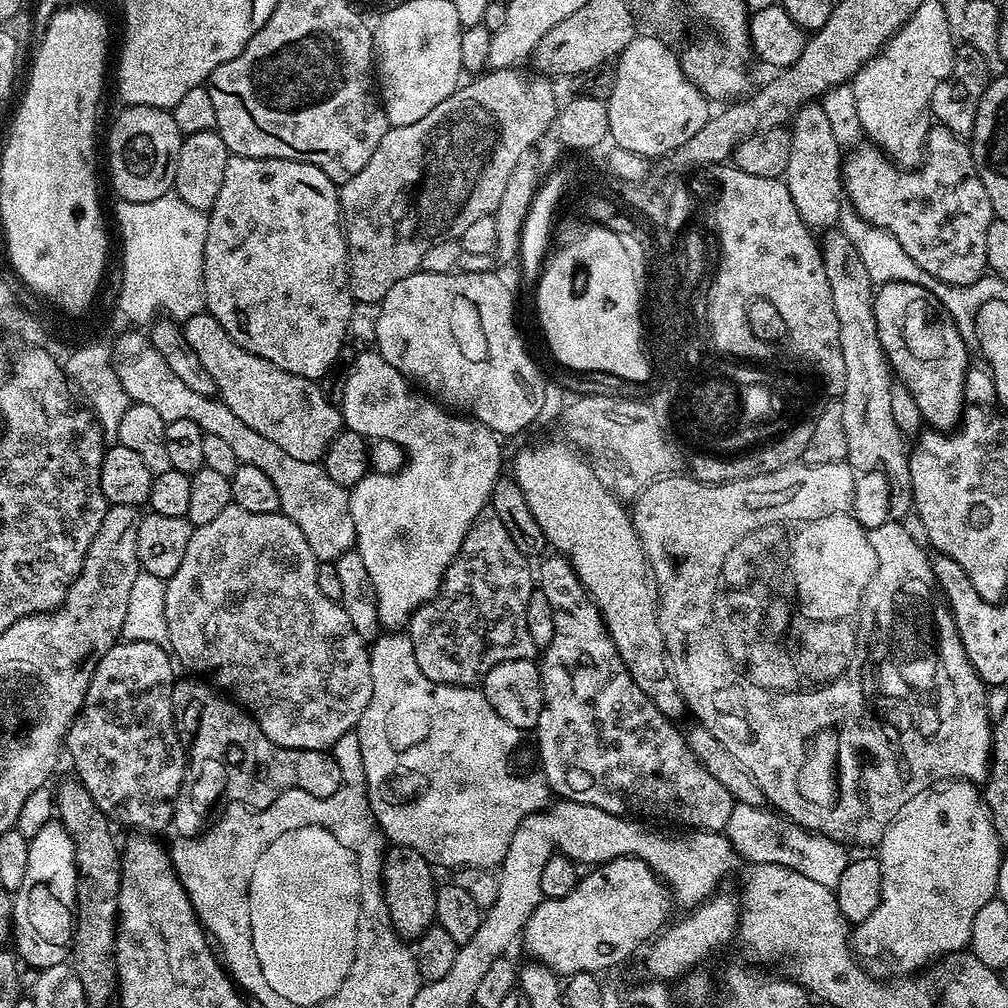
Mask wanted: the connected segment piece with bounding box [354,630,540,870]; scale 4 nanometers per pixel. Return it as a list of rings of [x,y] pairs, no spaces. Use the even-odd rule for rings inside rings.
[[[388,630],[383,634],[376,637],[375,640],[371,641],[370,651],[368,654],[370,658],[370,678],[372,679],[372,689],[370,690],[370,702],[366,702],[366,710],[362,710],[362,718],[358,723],[356,723],[355,731],[358,734],[358,746],[362,746],[362,766],[364,767],[364,773],[366,774],[366,784],[368,785],[368,801],[372,807],[372,813],[374,818],[378,822],[380,831],[383,832],[385,841],[391,842],[393,845],[401,844],[402,846],[410,846],[410,850],[418,850],[418,854],[422,854],[428,859],[429,864],[433,866],[439,866],[441,864],[444,868],[449,868],[449,870],[455,870],[457,868],[486,868],[489,870],[495,869],[504,860],[504,855],[506,850],[510,846],[510,838],[514,838],[514,830],[520,823],[523,822],[530,814],[534,814],[539,811],[539,807],[536,804],[530,804],[526,802],[522,796],[514,796],[514,794],[496,794],[496,788],[492,788],[490,784],[490,778],[488,778],[488,750],[490,748],[490,730],[494,726],[494,722],[498,720],[498,710],[494,710],[494,706],[490,706],[490,702],[485,698],[483,691],[476,686],[461,686],[459,684],[439,684],[434,682],[430,678],[426,678],[426,674],[422,674],[422,670],[418,670],[418,662],[414,658],[414,646],[412,645],[412,639],[410,639],[407,634],[400,630]]]

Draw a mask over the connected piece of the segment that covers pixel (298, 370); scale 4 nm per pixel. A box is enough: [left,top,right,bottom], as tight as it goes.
[203,155,354,381]

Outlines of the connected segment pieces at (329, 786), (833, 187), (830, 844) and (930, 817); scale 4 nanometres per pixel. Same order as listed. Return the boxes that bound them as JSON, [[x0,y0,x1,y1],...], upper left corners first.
[[171,678,343,838],[782,103,846,229],[723,803,850,890],[850,778,1002,974]]

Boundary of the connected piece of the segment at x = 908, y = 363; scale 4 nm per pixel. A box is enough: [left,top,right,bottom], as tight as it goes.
[875,282,970,430]

